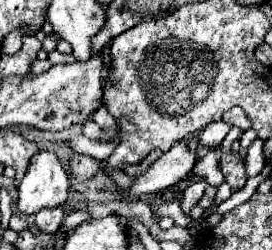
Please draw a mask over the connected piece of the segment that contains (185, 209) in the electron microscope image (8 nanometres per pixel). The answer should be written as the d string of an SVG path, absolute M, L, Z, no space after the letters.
M199 179L185 190L180 202L181 210L185 215L190 214L191 208L202 198L208 186L209 184L206 179Z

